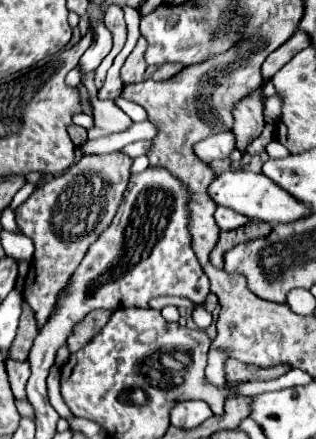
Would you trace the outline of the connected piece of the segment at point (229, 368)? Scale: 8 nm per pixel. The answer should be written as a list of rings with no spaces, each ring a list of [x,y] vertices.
[[[230,359],[224,369],[226,369],[226,379],[230,383],[244,383],[244,381],[268,381],[268,379],[274,379],[274,377],[288,373],[292,367],[278,365],[278,367],[270,367],[270,369],[260,369],[260,367]]]

